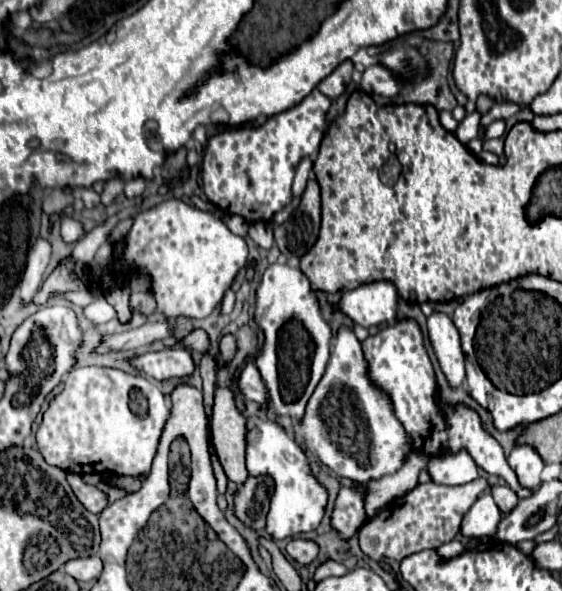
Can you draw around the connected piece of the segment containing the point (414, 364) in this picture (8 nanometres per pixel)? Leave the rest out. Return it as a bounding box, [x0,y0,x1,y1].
[362,318,532,498]

